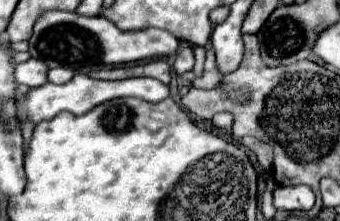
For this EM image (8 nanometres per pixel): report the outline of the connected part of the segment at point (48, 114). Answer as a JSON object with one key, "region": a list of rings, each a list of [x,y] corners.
{"region":[[[75,74],[71,78],[71,82],[65,84],[43,84],[39,88],[33,88],[23,102],[17,102],[17,110],[19,110],[19,118],[23,122],[33,120],[35,124],[43,122],[43,120],[51,120],[53,116],[57,116],[59,112],[71,112],[71,114],[85,114],[91,108],[113,100],[113,98],[123,98],[123,96],[135,96],[147,102],[161,102],[169,96],[169,86],[165,86],[163,82],[157,82],[153,78],[131,78],[131,80],[117,80],[117,82],[109,82],[109,80],[97,80],[91,78],[87,74]]]}

